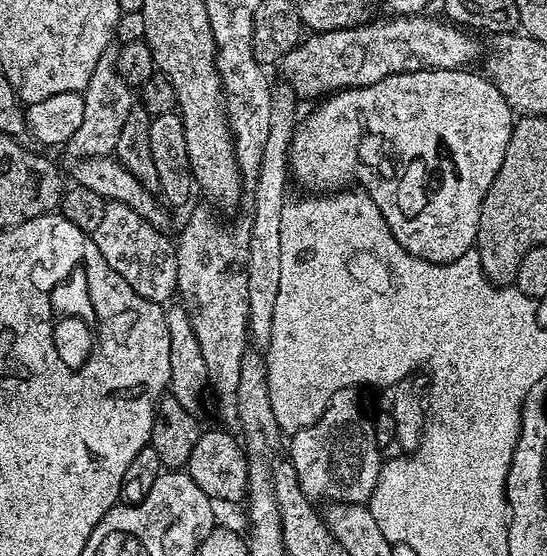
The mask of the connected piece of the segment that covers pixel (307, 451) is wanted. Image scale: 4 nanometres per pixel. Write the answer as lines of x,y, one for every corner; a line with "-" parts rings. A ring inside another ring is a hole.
353,387
333,393
318,421
290,436
291,464
301,489
312,501
366,504
377,485
381,448
373,433
373,422
359,404
359,395

